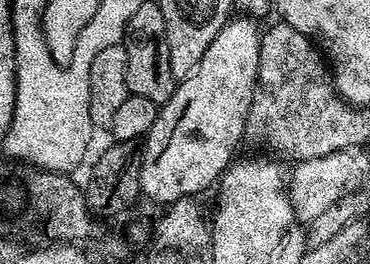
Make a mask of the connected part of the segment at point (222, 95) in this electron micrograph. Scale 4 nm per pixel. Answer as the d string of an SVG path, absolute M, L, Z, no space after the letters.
M231 18L226 25L212 38L212 46L204 50L204 58L200 58L200 66L188 79L175 87L172 98L158 109L158 117L152 130L144 137L141 145L142 165L140 166L141 195L155 200L161 206L169 206L178 200L197 197L197 192L205 188L213 189L220 177L235 159L234 151L238 143L246 136L246 119L252 106L252 98L258 81L260 66L260 44L262 32L255 21L250 18Z

